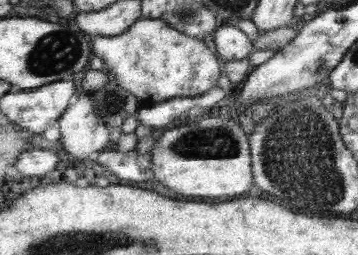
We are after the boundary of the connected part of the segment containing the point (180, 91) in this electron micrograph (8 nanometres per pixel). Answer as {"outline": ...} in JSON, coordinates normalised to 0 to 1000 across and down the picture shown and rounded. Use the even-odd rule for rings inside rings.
{"outline":[[[385,75],[346,129],[318,145],[263,137],[251,145],[257,212],[291,243],[291,278],[307,290],[352,357],[374,369],[399,408],[453,404],[492,380],[559,380],[592,341],[612,341],[615,231],[542,141],[497,122],[447,75]]]}

